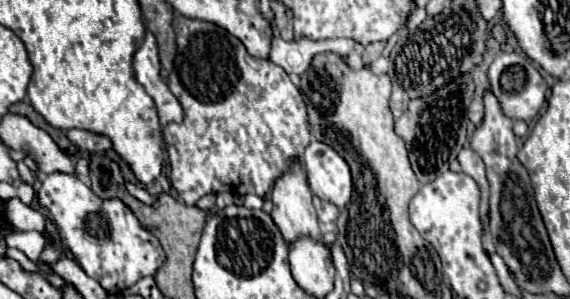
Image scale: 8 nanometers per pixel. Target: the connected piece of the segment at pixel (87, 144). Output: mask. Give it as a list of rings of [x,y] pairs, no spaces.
[[[69,129],[67,139],[73,145],[77,145],[81,151],[89,151],[89,153],[103,153],[103,151],[111,149],[111,141],[107,137],[95,135],[95,133],[83,131],[83,129]]]

